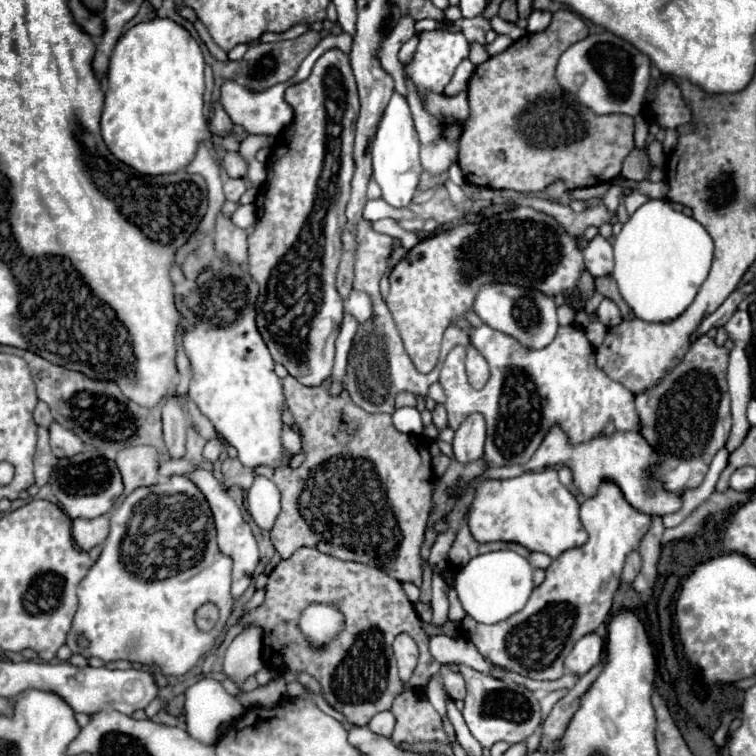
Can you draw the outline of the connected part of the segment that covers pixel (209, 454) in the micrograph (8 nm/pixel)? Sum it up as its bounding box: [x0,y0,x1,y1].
[203,438,221,462]

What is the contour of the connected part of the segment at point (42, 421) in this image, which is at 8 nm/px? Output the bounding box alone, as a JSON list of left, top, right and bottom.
[35,402,53,428]

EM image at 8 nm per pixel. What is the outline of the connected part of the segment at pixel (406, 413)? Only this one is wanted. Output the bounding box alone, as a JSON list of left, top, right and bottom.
[393,408,423,434]

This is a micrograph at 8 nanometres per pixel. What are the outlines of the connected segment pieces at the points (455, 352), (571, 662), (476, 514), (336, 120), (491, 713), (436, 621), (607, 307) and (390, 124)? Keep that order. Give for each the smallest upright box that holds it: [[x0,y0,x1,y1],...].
[[439,324,641,466],[565,632,605,674],[469,470,589,558],[249,50,359,386],[459,666,541,748],[432,574,449,626],[597,298,622,327],[373,92,421,208]]

